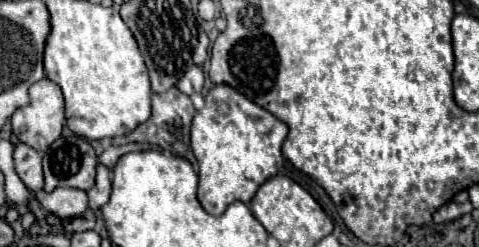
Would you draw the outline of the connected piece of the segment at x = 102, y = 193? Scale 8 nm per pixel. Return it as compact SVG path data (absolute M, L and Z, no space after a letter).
M104 164L96 166L96 184L88 192L88 205L92 210L100 210L110 198L110 170Z

